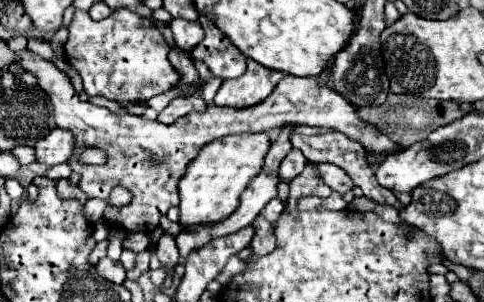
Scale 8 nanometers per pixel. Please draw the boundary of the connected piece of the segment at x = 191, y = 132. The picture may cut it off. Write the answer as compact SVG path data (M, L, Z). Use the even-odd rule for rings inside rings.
M21 52L21 66L23 70L37 76L39 86L51 98L55 108L55 124L59 128L67 128L73 132L77 140L77 148L73 158L69 160L71 168L81 174L81 190L87 192L89 198L107 200L115 186L123 186L131 192L133 200L127 206L107 206L103 218L113 224L115 220L121 222L129 232L131 230L153 230L159 224L159 216L167 214L171 206L179 204L177 182L185 172L187 162L191 162L199 150L227 134L255 134L255 132L269 132L273 128L309 124L321 128L331 128L343 132L351 140L357 140L367 152L375 154L393 154L401 152L403 148L393 142L387 134L383 134L377 126L359 118L357 108L347 102L339 92L321 86L315 78L297 78L285 76L273 94L259 102L257 106L249 108L231 108L231 106L215 106L209 104L205 112L193 112L185 118L179 118L175 124L161 124L149 122L139 116L131 116L129 112L113 114L107 108L93 106L91 102L81 102L77 92L73 90L69 78L59 72L51 62L39 58L31 52ZM87 148L99 148L107 154L107 162L103 166L81 164L79 156Z

